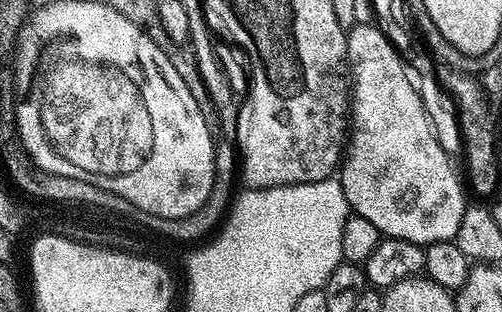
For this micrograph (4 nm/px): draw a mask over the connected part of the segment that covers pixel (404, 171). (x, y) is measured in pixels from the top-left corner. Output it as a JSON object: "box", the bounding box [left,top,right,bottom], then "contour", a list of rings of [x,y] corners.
{"box":[339,22,467,246],"contour":[[[369,22],[354,24],[345,37],[351,73],[351,135],[339,168],[341,189],[350,209],[373,223],[382,237],[403,238],[422,246],[453,240],[459,230],[459,222],[463,222],[467,192],[462,177],[460,180],[453,169],[454,161],[436,140],[433,124],[425,112],[422,93],[411,86],[405,72],[407,64],[401,61],[400,54],[393,49],[387,37],[380,27]]]}

